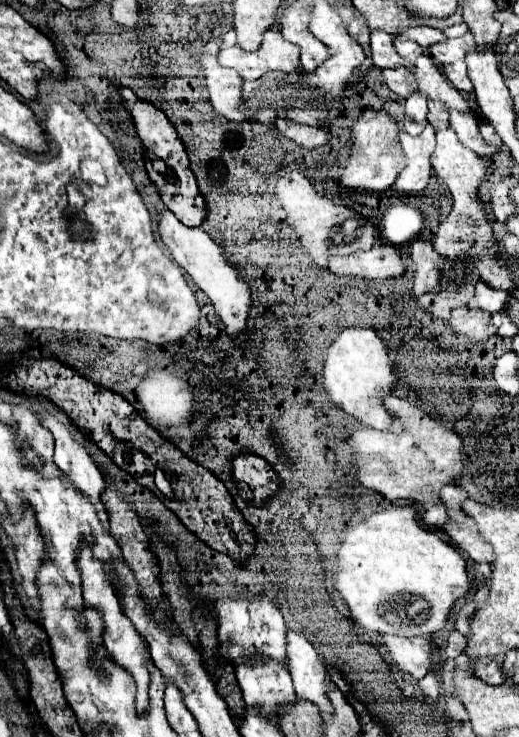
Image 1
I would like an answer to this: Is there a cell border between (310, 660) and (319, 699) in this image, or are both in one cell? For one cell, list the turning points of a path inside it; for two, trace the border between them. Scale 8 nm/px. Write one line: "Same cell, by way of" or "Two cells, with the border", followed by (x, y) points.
Same cell, by way of (315, 680)

